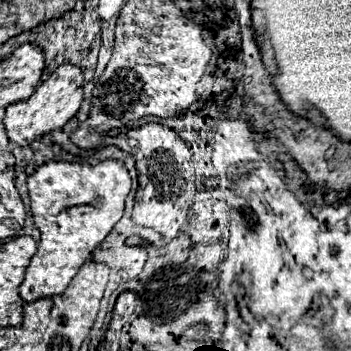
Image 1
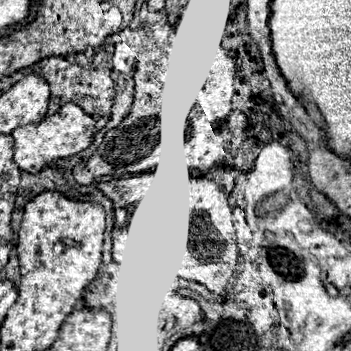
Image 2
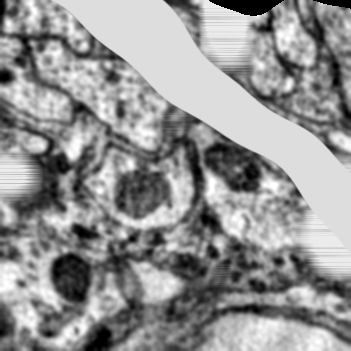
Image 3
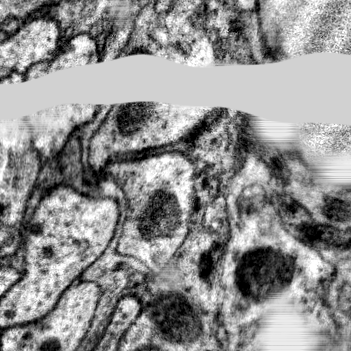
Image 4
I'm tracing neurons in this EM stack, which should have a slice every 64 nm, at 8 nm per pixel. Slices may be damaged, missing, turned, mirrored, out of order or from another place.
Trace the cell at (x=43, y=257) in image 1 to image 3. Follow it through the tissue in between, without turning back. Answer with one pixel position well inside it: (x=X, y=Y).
(x=127, y=97)

